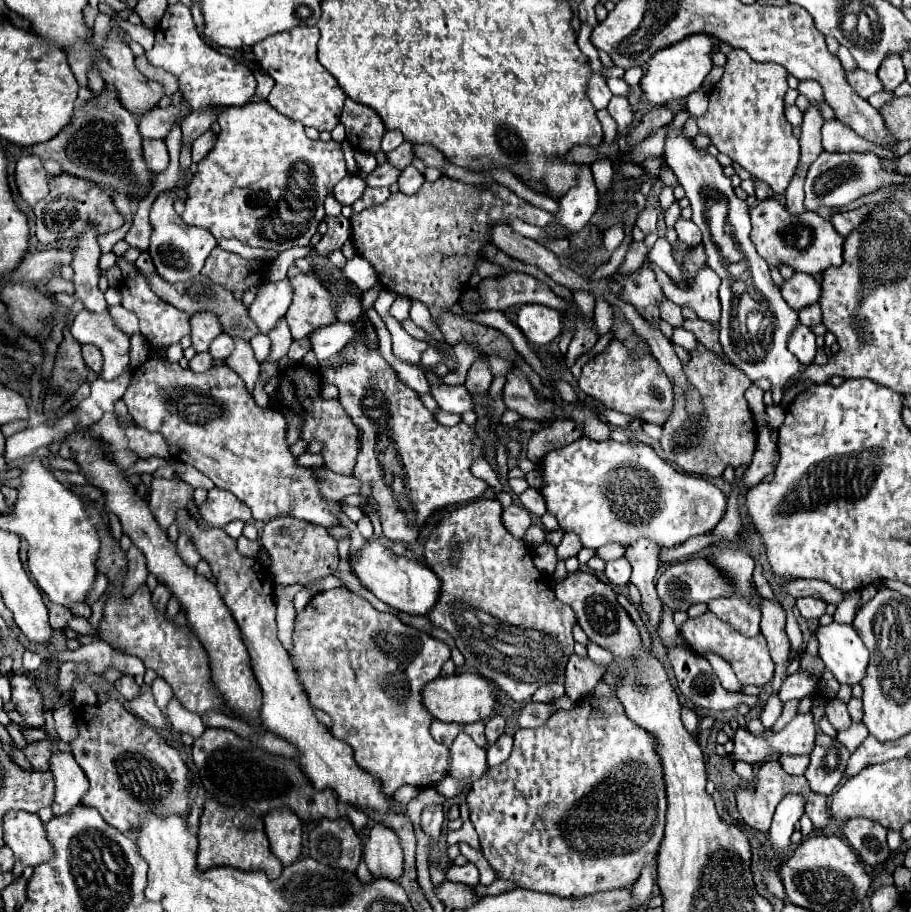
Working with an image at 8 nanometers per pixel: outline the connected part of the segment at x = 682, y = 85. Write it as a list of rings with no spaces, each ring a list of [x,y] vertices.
[[[693,34],[669,48],[655,52],[655,56],[649,60],[647,74],[639,82],[639,86],[643,90],[643,98],[647,102],[651,102],[653,106],[667,106],[673,100],[687,98],[691,92],[695,92],[701,86],[701,82],[713,68],[713,62],[711,62],[713,48],[715,48],[713,36]]]

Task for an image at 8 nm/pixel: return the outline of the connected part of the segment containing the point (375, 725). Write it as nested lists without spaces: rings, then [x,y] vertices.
[[[333,588],[313,596],[309,604],[297,612],[293,654],[311,706],[333,718],[331,734],[353,746],[357,764],[377,776],[389,796],[405,784],[415,788],[437,786],[449,774],[451,752],[445,744],[431,738],[431,716],[421,704],[421,688],[435,680],[441,674],[443,662],[451,658],[451,648],[445,642],[403,624],[389,612],[375,610],[367,600],[351,594],[347,588]]]

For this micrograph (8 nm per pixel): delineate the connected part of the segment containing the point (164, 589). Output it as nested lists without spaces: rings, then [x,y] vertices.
[[[159,584],[159,586],[153,590],[153,604],[155,604],[157,608],[161,608],[161,610],[163,610],[163,608],[167,606],[169,598],[171,598],[171,590],[169,590],[169,586]]]

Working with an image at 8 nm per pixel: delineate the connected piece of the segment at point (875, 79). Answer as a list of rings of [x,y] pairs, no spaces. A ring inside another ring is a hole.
[[[857,70],[857,72],[847,74],[847,80],[859,92],[861,98],[869,98],[871,94],[877,94],[877,92],[885,90],[883,82],[879,80],[879,76],[877,74],[869,74],[865,70]]]

